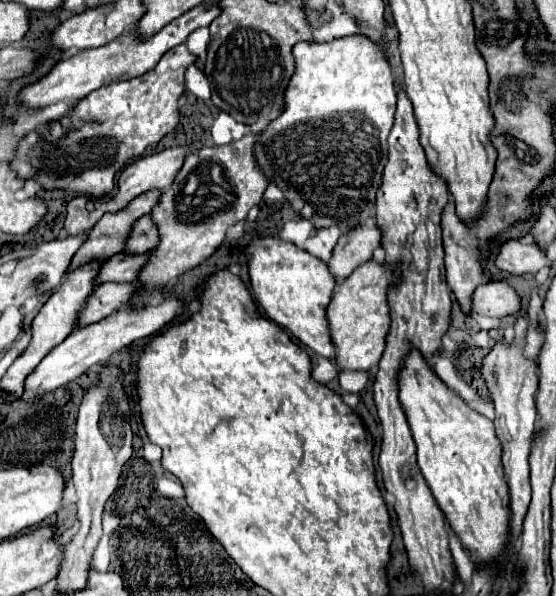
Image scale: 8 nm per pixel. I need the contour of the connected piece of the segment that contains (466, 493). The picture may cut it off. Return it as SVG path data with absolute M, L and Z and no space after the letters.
M412 347L408 357L404 357L404 365L398 371L398 399L408 417L412 437L418 447L418 467L438 503L448 523L456 531L462 545L476 553L476 563L484 563L490 559L498 559L504 553L504 543L508 537L508 485L502 471L502 449L496 439L494 423L482 413L474 411L460 395L456 395L438 375L436 371L422 359L420 351Z

